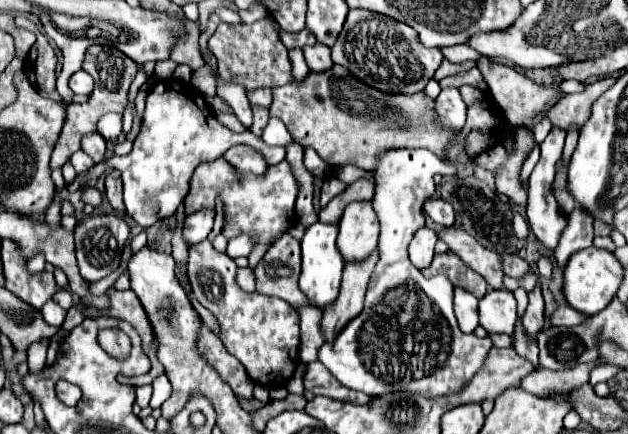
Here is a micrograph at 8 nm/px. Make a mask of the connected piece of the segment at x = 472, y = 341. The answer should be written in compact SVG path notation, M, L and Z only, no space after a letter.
M400 148L378 154L372 206L380 220L380 260L368 284L364 310L332 342L324 342L318 350L318 360L338 382L368 396L394 390L418 392L430 398L460 392L494 346L488 336L476 338L474 334L462 334L456 318L444 312L444 306L452 306L454 298L450 280L446 276L424 278L408 258L408 244L414 232L424 226L422 204L436 190L434 174L456 176L457 168L430 150Z

